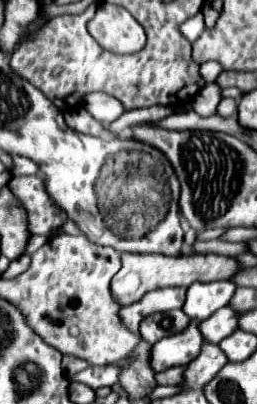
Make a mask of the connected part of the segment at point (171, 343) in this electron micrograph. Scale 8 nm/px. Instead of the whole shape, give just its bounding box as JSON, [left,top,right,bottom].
[150,321,202,373]

